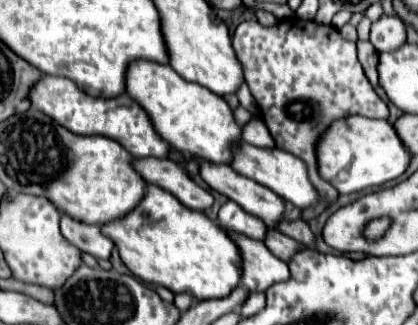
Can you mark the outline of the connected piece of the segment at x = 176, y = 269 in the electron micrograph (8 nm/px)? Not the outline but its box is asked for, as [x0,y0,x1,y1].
[60,185,242,301]

